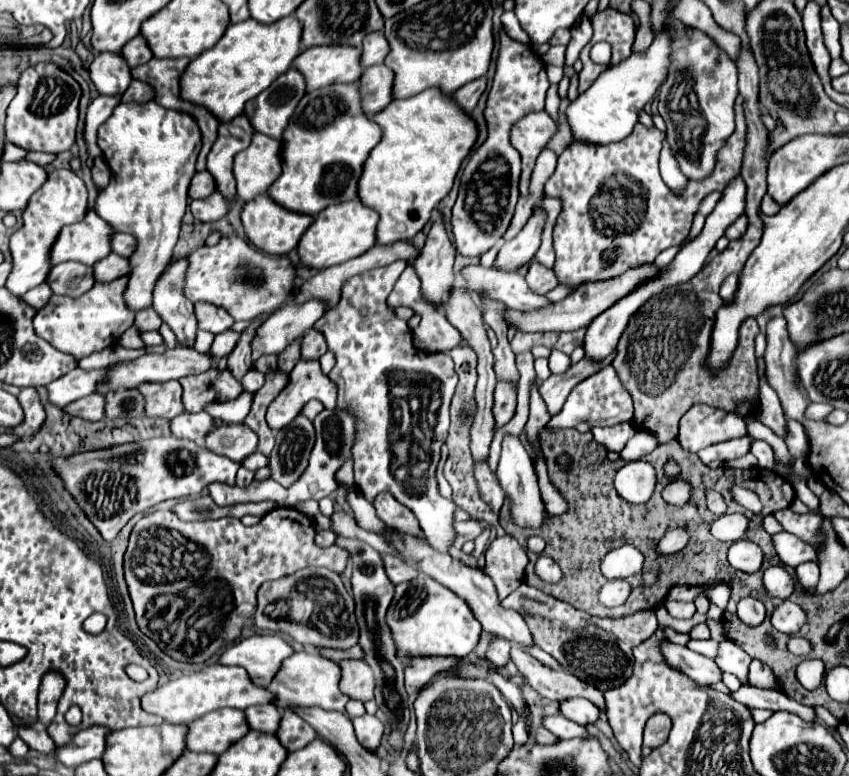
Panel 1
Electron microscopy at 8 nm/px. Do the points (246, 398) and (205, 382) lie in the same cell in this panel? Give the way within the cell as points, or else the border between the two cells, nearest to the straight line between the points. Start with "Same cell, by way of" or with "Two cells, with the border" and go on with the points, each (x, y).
Two cells, with the border (205, 410), (206, 406), (210, 403), (233, 401), (243, 390)

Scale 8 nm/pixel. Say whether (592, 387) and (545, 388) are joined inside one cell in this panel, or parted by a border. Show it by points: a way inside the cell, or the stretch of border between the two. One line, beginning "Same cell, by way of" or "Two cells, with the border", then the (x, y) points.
Two cells, with the border (551, 416), (557, 415), (562, 410), (568, 395), (578, 383), (594, 375), (602, 367)

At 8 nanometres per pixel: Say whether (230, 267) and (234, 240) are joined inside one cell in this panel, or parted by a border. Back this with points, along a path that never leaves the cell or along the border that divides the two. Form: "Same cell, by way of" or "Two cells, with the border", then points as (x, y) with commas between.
Same cell, by way of (234, 254)

